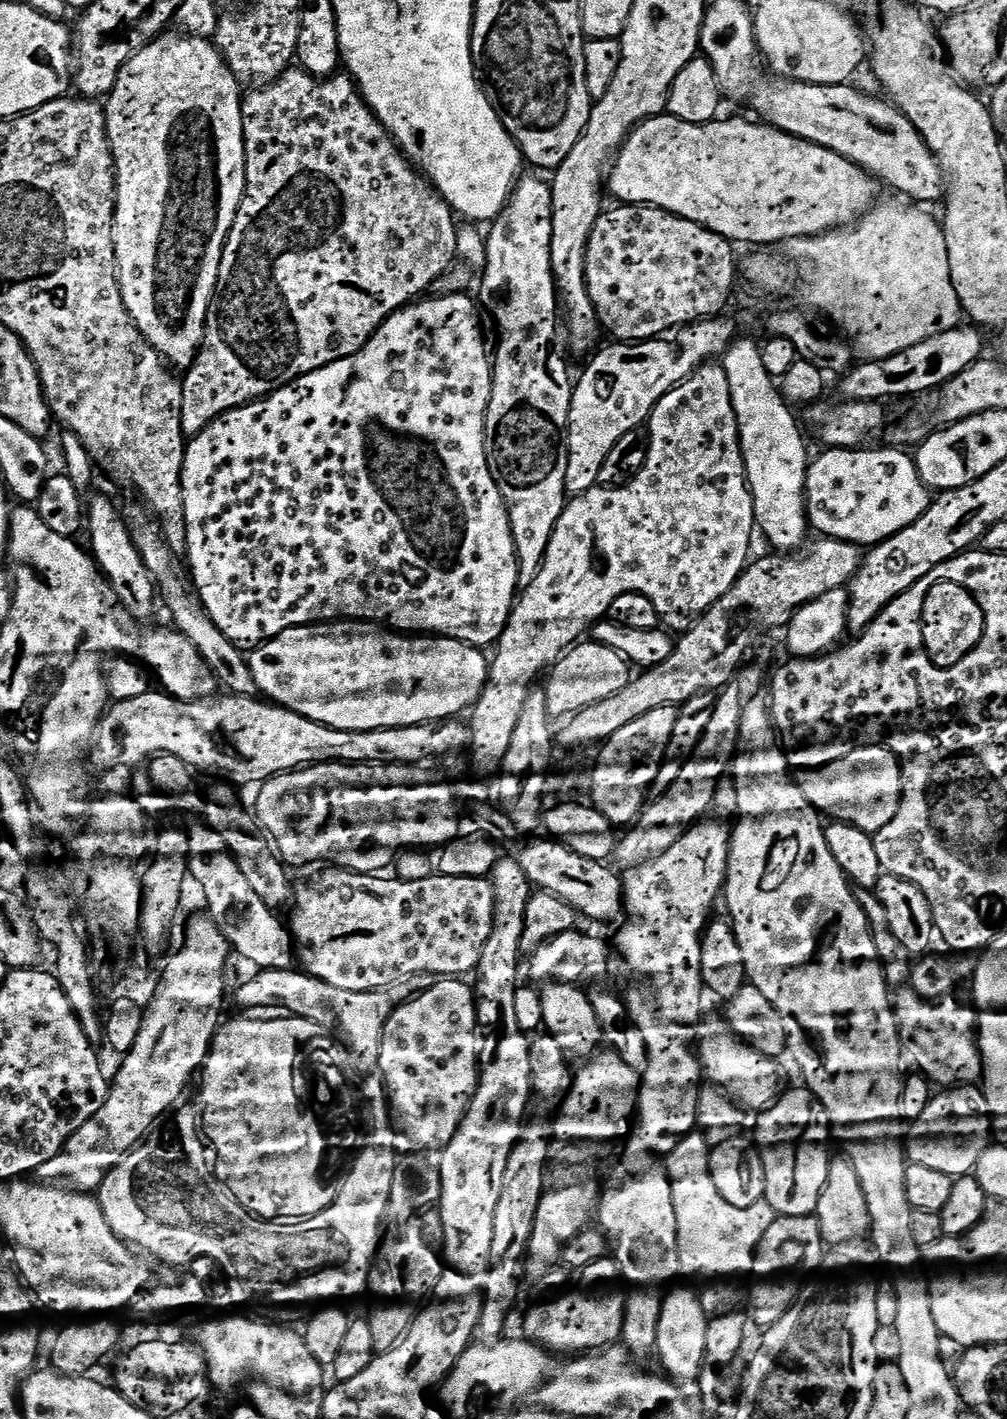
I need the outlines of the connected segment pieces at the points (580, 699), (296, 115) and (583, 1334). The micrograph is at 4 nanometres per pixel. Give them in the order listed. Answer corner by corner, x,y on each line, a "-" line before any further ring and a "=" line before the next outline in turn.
595,642
584,643
569,648
547,673
548,713
554,718
567,718
594,702
602,702
602,698
618,694
633,679
633,669
622,654
=
292,66
289,67
288,71
282,73
278,79
265,83
263,86
253,88
256,89
249,96
247,93
242,100
242,122
244,123
244,145
246,146
246,190
242,198
242,206
238,206
238,214
234,218
234,226
226,238
226,246
222,254
222,266
218,270
218,286
216,287
216,293
210,302
210,310
208,311
208,325
206,326
206,334
204,335
204,344
196,354
196,361
186,369
182,376
184,389
182,390
180,417
182,418
182,430
185,437
188,438
198,435
202,430
206,430
206,426
213,424
222,414
226,414
235,408
240,408
244,404
251,404
254,400
263,400
271,392
277,392
279,388
286,387
287,384
294,382
300,376
310,374
330,362
338,362
342,358
352,356
359,348
363,348
366,341
380,329
381,324
389,316
413,303
417,298
423,297
431,289
432,283
444,276
445,272
449,271
458,260
456,254
458,250
458,234
456,233
458,220
452,211
452,207
440,197
439,192
433,188
428,177
417,171
412,161
400,151
400,148
396,144
396,139
388,133
384,123
376,117
375,112
372,111
372,107
361,96
359,88
356,87
356,81
351,76
347,74
333,74
327,78
321,78
310,75
309,72
304,71
299,66
=
612,1258
595,1260
583,1268
582,1276
584,1276
584,1289
581,1292
565,1291
559,1297
561,1300
557,1302
556,1308
552,1304
536,1304
529,1310
528,1317
524,1320
523,1332
527,1339
558,1354
591,1354
615,1345
621,1339
624,1330
626,1288
622,1283
620,1265

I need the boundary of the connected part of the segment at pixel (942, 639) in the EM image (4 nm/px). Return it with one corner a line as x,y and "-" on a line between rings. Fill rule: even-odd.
943,580
930,590
930,594
926,594
926,602
922,606
922,638
924,651
935,664
947,666
962,662
966,654
976,649
983,633
982,606
961,584

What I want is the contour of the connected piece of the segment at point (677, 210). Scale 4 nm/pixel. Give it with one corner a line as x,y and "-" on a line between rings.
669,114
645,120
628,133
628,139
615,157
606,180
607,191
613,192
621,205
661,208
690,222
698,222
737,245
752,244
748,246
776,246
772,244
779,240
820,236
851,225
876,207
878,181
865,168
842,158
842,154
834,154
834,150
826,150
826,146
806,142
781,128
752,120
717,118
708,124
691,124

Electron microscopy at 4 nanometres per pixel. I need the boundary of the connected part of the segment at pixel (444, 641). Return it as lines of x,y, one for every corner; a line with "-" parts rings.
338,620
323,624
308,624
304,628
291,628
275,636
273,640
267,640
265,644
253,647
251,652
247,657
247,662
254,674
254,682
257,689
271,703
278,704
281,708
289,708
300,716
330,726
334,730
350,730
351,732
369,732
379,728
401,728
402,726
425,724
431,720
459,717
463,713
460,711
463,708
464,711
471,709
472,705
476,703
476,699
482,694
484,684
488,680
490,663
489,657
481,649
474,648
471,644
464,644
461,640
451,640
449,636
435,634
405,634
367,620

